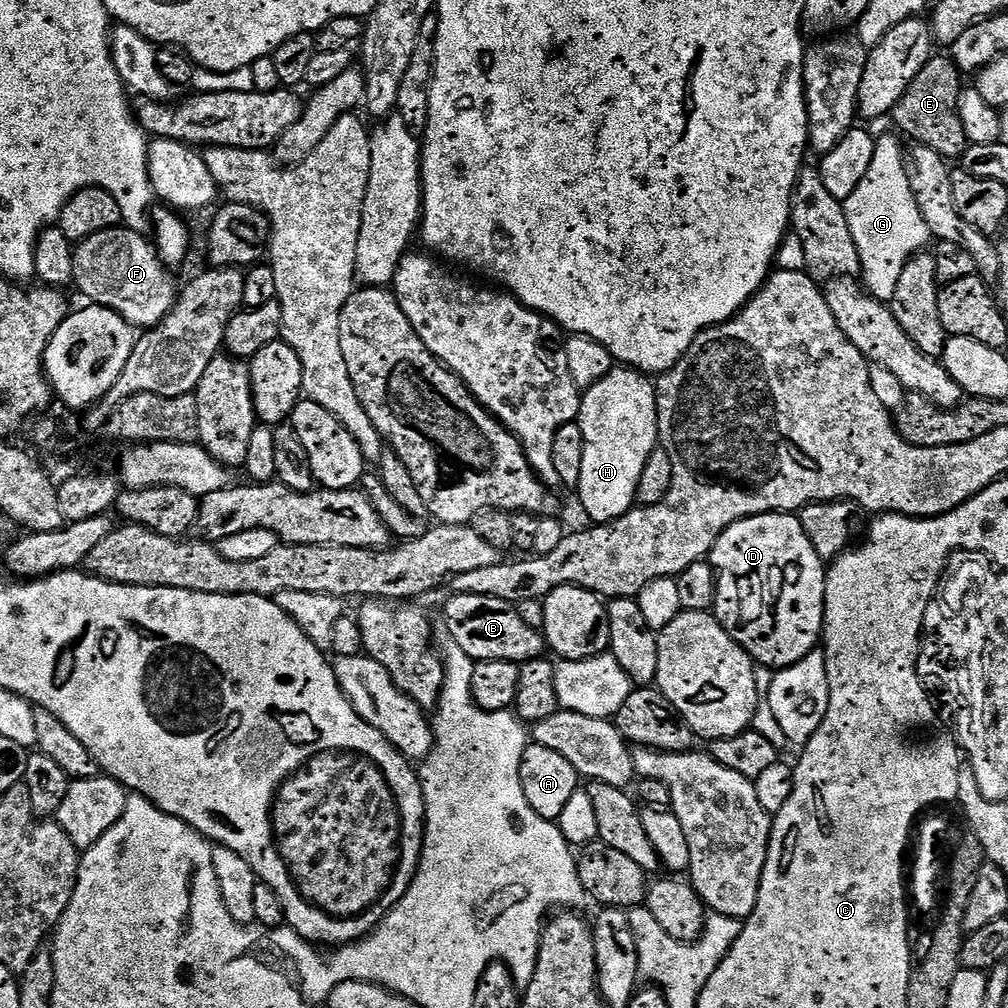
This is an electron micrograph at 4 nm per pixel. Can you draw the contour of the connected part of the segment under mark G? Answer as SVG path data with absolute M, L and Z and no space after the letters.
M881 135L877 139L874 158L870 158L870 170L866 170L866 178L858 182L858 190L854 190L854 194L850 194L850 198L843 201L842 211L848 223L848 235L852 237L852 247L856 248L860 255L860 270L867 291L877 300L892 301L894 289L898 286L898 278L902 278L902 270L908 260L921 251L927 245L924 243L930 240L927 222L920 213L912 189L910 168L906 163L906 150L904 154L903 146L894 137Z

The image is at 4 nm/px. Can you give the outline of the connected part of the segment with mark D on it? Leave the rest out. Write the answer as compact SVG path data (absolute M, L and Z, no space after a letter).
M767 512L761 516L751 516L745 520L739 520L731 524L727 530L720 535L718 542L713 546L710 553L710 563L716 573L716 602L714 615L720 621L722 627L749 653L757 665L765 664L771 670L788 668L797 664L802 658L812 656L817 651L822 640L824 630L824 582L826 579L826 564L820 555L814 550L806 530L800 524L799 515L785 514L783 512Z

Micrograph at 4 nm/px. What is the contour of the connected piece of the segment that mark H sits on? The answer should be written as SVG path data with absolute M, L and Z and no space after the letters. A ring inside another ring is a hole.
M631 366L613 367L612 372L602 378L602 382L590 386L583 393L582 427L585 434L582 474L578 485L580 504L584 507L585 514L592 519L589 521L607 524L609 520L616 520L632 511L637 503L636 491L640 488L644 467L660 440L655 383L645 373L637 372ZM604 403L624 404L624 412L628 415L628 428L632 431L625 434L624 444L616 444L620 440L619 434L616 433L620 428L618 421L609 422L608 428L612 432L600 432L604 428ZM640 415L644 415L644 420L640 420ZM636 432L640 432L640 436Z

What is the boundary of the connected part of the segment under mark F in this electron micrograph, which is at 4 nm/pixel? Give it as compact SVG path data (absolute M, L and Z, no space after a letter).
M127 226L119 228L106 228L96 231L79 241L73 249L74 274L72 275L75 287L88 296L87 299L101 304L107 308L113 308L127 320L133 327L142 330L152 328L160 324L176 303L178 290L176 286L168 282L168 274L163 260L155 245L143 233L136 232Z

